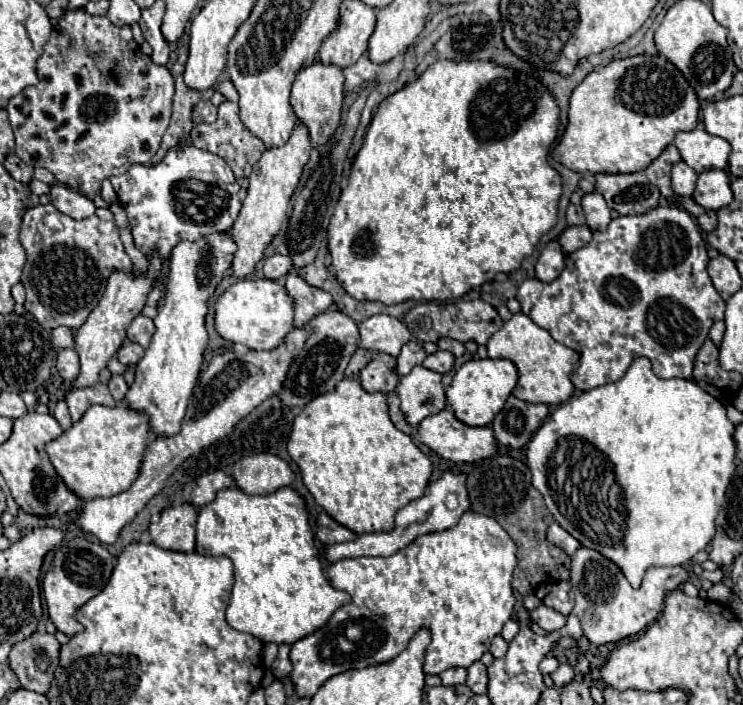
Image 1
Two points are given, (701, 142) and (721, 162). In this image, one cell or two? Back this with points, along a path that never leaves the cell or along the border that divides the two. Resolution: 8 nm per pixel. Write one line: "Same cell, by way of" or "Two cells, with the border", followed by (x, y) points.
Same cell, by way of (710, 155)

